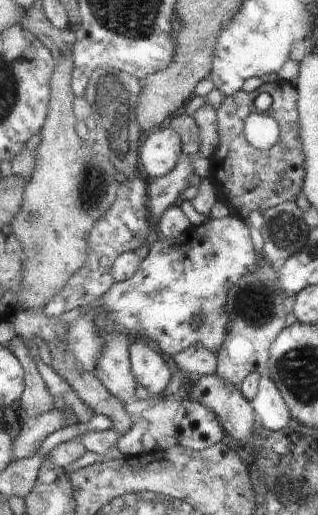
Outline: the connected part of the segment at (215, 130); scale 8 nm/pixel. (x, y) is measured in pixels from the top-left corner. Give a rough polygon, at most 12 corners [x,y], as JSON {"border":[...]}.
{"border":[[205,102],[192,115],[201,135],[200,154],[220,149],[218,110]]}

